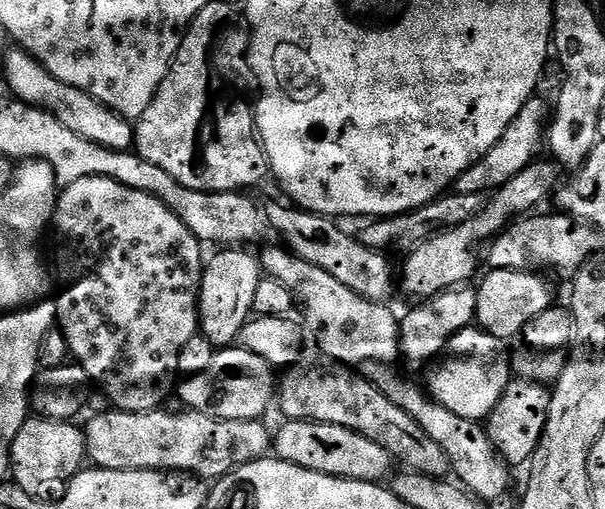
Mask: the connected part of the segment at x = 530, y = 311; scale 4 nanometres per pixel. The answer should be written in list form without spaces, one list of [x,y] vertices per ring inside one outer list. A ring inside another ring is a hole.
[[[489,269],[486,274],[485,278],[480,278],[481,285],[476,286],[476,324],[503,342],[516,339],[535,315],[543,315],[543,311],[554,304],[553,293],[541,273],[527,273],[523,269]]]

